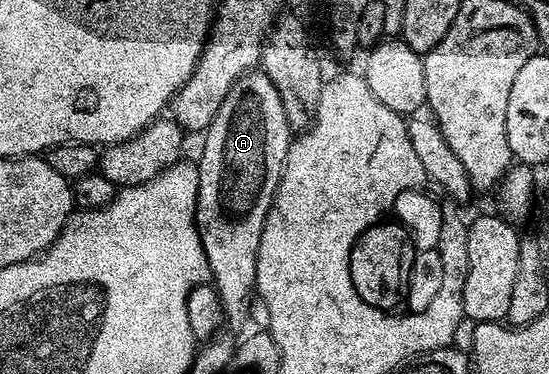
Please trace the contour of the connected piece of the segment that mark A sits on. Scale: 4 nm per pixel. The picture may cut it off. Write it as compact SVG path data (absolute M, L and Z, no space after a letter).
M253 69L246 72L242 77L238 77L238 81L234 81L234 85L230 85L230 93L226 93L226 101L222 101L222 105L218 109L218 113L214 117L214 121L210 121L208 130L203 132L204 148L200 151L200 159L198 158L198 197L196 198L196 234L200 236L200 244L206 255L208 262L208 273L210 276L211 286L216 288L216 296L220 299L220 305L223 314L232 323L240 323L248 315L248 306L251 305L252 299L254 303L254 292L256 289L256 257L258 251L258 241L262 235L264 222L268 216L268 210L272 204L272 198L276 192L276 186L280 180L280 174L284 168L284 158L288 152L288 147L294 138L293 128L289 127L286 121L286 111L282 109L282 99L278 97L278 89L274 89L274 85L270 81L270 77L266 77L263 69Z

